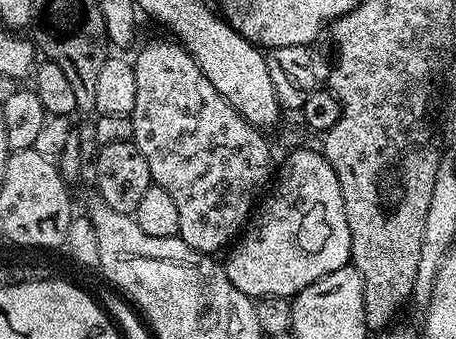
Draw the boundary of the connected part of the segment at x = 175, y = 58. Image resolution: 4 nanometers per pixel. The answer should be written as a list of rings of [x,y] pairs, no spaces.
[[[160,39],[157,43],[150,43],[134,58],[131,142],[136,144],[142,157],[146,157],[153,184],[166,189],[166,193],[174,197],[174,205],[178,205],[179,239],[190,245],[190,249],[215,256],[216,251],[223,252],[241,234],[253,214],[254,200],[269,186],[274,175],[272,151],[264,140],[265,132],[247,123],[230,105],[230,101],[226,101],[226,97],[210,85],[206,73],[198,69],[194,57],[183,45],[171,42]]]

